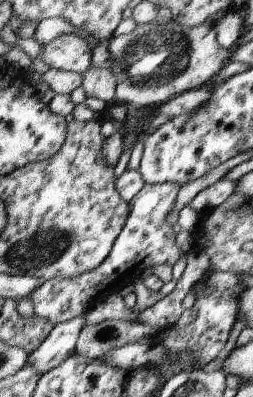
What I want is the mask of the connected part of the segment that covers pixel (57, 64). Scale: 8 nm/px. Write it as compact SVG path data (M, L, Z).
M66 34L66 36L54 38L54 40L50 40L44 46L42 62L46 62L50 66L50 70L76 72L76 74L82 76L92 66L92 42L86 36L82 36L82 34Z

